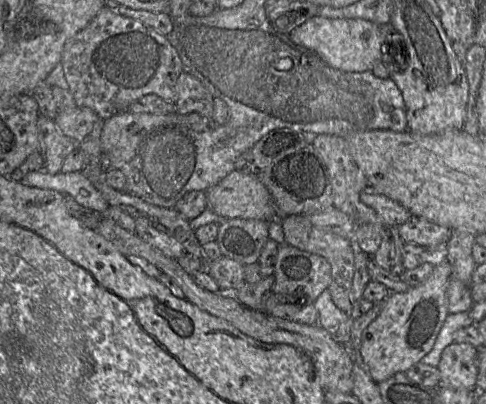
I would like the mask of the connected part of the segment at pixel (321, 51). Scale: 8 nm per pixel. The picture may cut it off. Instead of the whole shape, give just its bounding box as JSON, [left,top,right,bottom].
[289,16,382,72]

